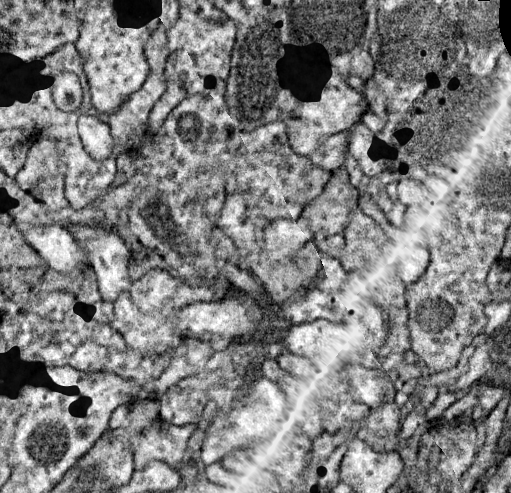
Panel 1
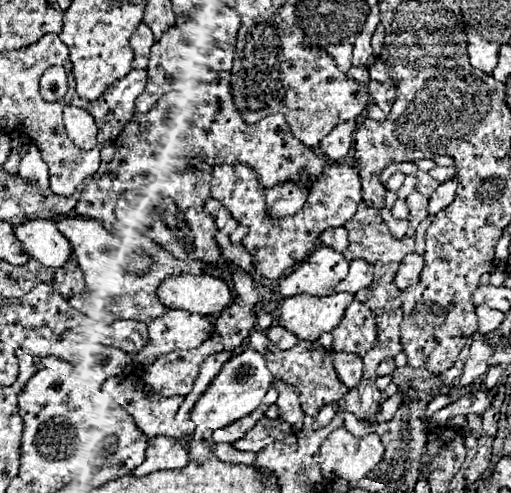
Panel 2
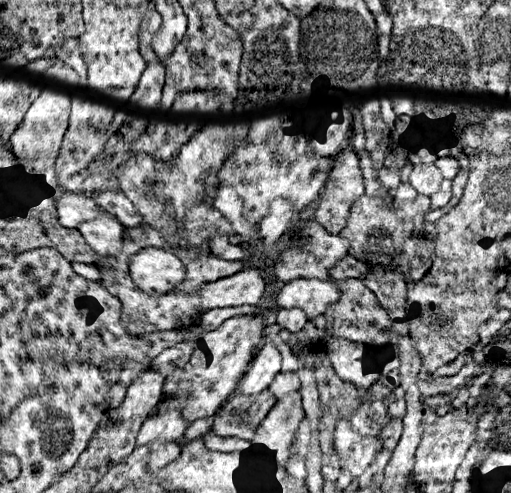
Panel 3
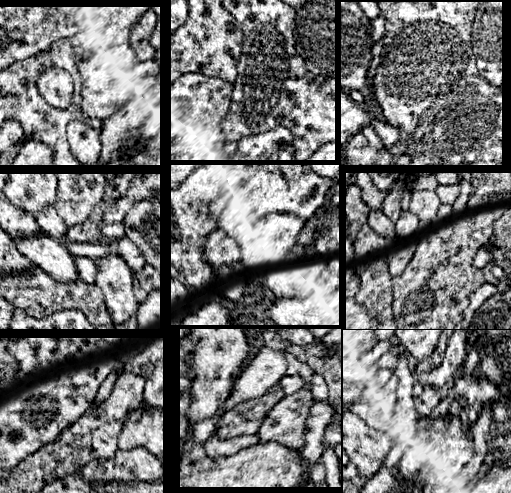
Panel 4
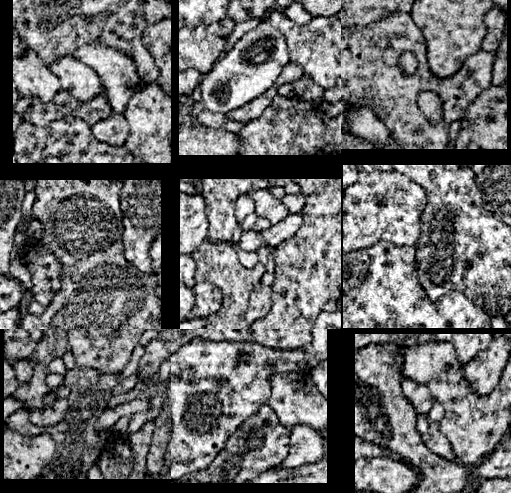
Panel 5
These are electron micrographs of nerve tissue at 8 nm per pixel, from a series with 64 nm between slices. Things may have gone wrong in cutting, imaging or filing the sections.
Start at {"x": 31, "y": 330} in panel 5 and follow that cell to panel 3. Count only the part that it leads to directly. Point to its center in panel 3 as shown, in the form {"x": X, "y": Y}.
{"x": 359, "y": 316}

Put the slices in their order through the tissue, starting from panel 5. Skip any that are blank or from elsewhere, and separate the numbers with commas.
5, 2, 1, 4, 3

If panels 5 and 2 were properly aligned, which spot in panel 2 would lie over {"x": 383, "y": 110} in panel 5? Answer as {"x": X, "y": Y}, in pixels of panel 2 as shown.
{"x": 32, "y": 131}

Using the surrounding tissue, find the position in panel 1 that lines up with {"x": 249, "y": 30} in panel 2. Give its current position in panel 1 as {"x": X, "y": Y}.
{"x": 247, "y": 39}

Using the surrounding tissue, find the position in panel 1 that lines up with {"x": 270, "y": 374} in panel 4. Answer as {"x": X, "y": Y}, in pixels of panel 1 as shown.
{"x": 268, "y": 409}

